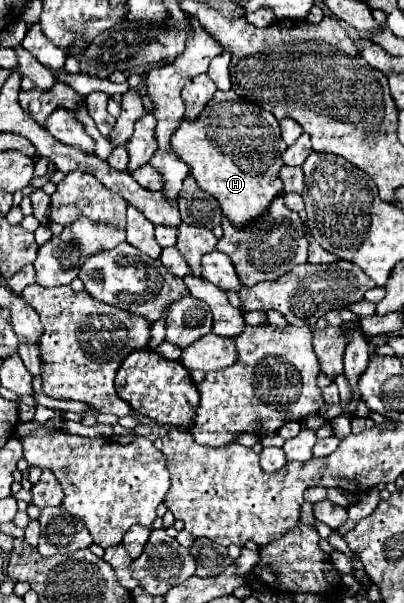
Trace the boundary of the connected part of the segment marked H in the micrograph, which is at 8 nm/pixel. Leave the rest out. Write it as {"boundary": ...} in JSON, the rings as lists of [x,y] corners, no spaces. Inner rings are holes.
{"boundary":[[[217,90],[201,116],[197,116],[195,120],[183,118],[171,136],[171,148],[183,162],[189,164],[189,172],[195,176],[197,186],[211,194],[221,204],[223,214],[239,228],[245,226],[249,220],[261,216],[269,208],[273,196],[283,190],[279,172],[283,168],[281,154],[287,144],[281,140],[277,118],[271,112],[263,112],[257,104],[237,96],[233,90]]]}

